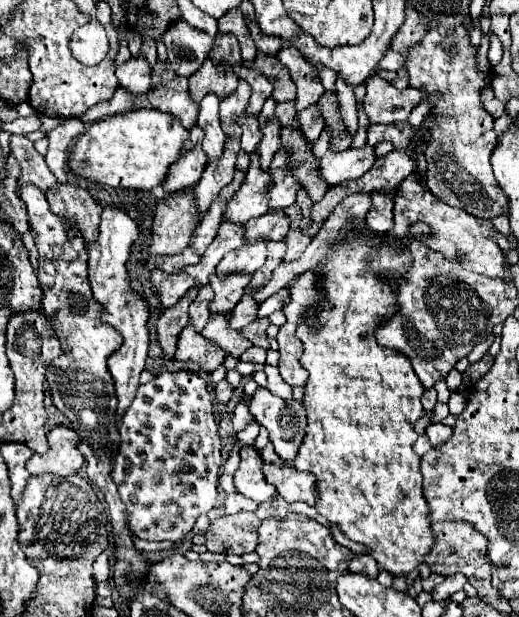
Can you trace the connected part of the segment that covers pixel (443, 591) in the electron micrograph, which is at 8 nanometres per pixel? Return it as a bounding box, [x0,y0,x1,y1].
[432,573,466,601]

